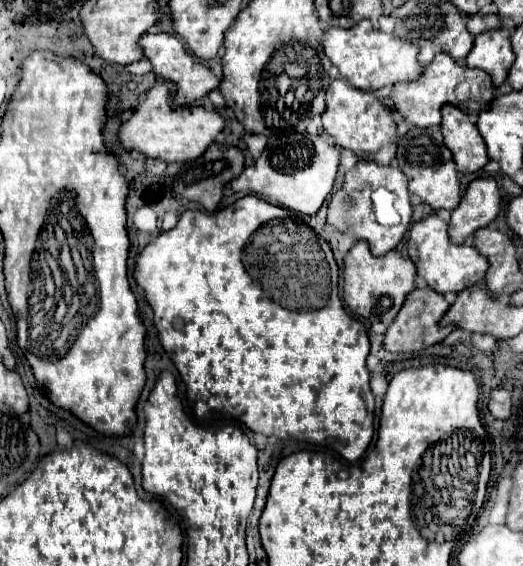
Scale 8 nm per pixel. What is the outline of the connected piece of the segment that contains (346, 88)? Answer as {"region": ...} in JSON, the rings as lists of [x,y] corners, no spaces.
{"region":[[[338,77],[330,83],[326,91],[326,111],[322,115],[322,125],[328,135],[334,137],[336,147],[350,149],[358,159],[374,161],[378,165],[390,165],[392,157],[396,155],[396,123],[394,113],[382,105],[372,91],[358,91]]]}

